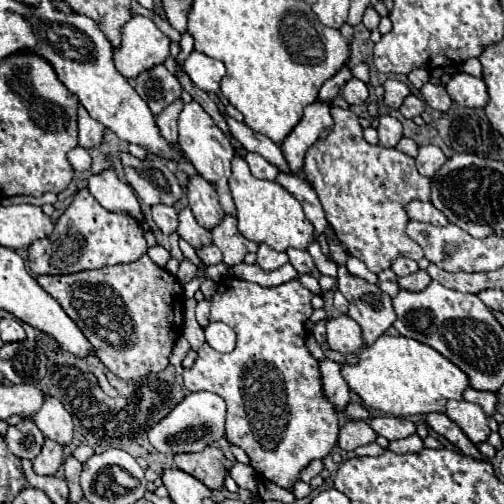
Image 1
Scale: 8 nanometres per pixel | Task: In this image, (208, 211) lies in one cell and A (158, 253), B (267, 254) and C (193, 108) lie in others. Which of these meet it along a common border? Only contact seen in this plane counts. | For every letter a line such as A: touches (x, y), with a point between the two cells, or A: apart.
A: apart
B: apart
C: touches (215, 191)

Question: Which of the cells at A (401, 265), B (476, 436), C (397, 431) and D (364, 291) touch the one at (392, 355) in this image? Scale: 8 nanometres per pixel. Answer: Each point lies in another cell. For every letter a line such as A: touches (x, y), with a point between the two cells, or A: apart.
A: apart
B: touches (451, 399)
C: touches (396, 415)
D: touches (375, 340)

